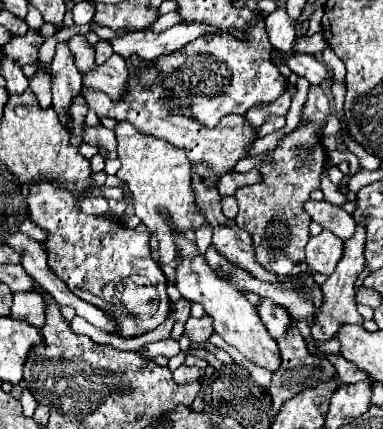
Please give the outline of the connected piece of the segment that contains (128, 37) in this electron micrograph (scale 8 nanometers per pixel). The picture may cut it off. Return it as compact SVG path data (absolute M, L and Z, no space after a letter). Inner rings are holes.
M178 24L164 32L126 32L120 38L110 40L116 54L124 56L126 60L136 52L144 60L154 60L162 54L172 54L184 48L188 42L196 40L200 34L216 32L212 26L206 24Z

